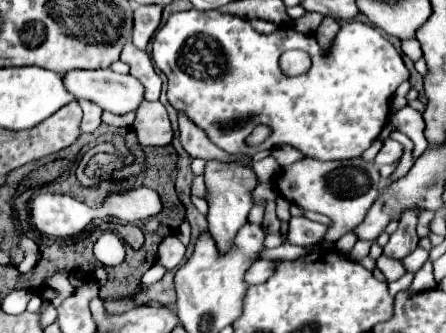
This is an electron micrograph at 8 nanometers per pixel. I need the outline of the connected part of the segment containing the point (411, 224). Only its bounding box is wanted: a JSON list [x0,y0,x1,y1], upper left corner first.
[382,210,418,260]

